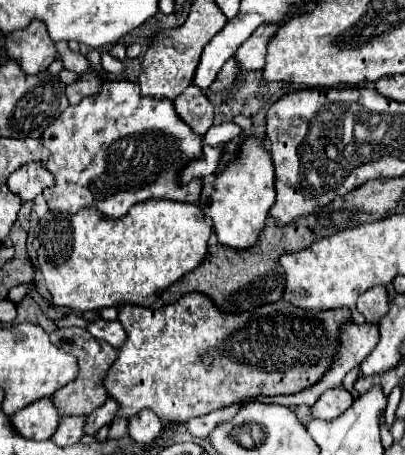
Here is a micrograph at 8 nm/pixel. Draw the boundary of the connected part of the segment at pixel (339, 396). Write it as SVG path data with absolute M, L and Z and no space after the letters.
M331 388L325 390L319 400L313 404L313 418L321 418L321 420L333 420L337 416L341 416L353 402L353 396L343 388Z

